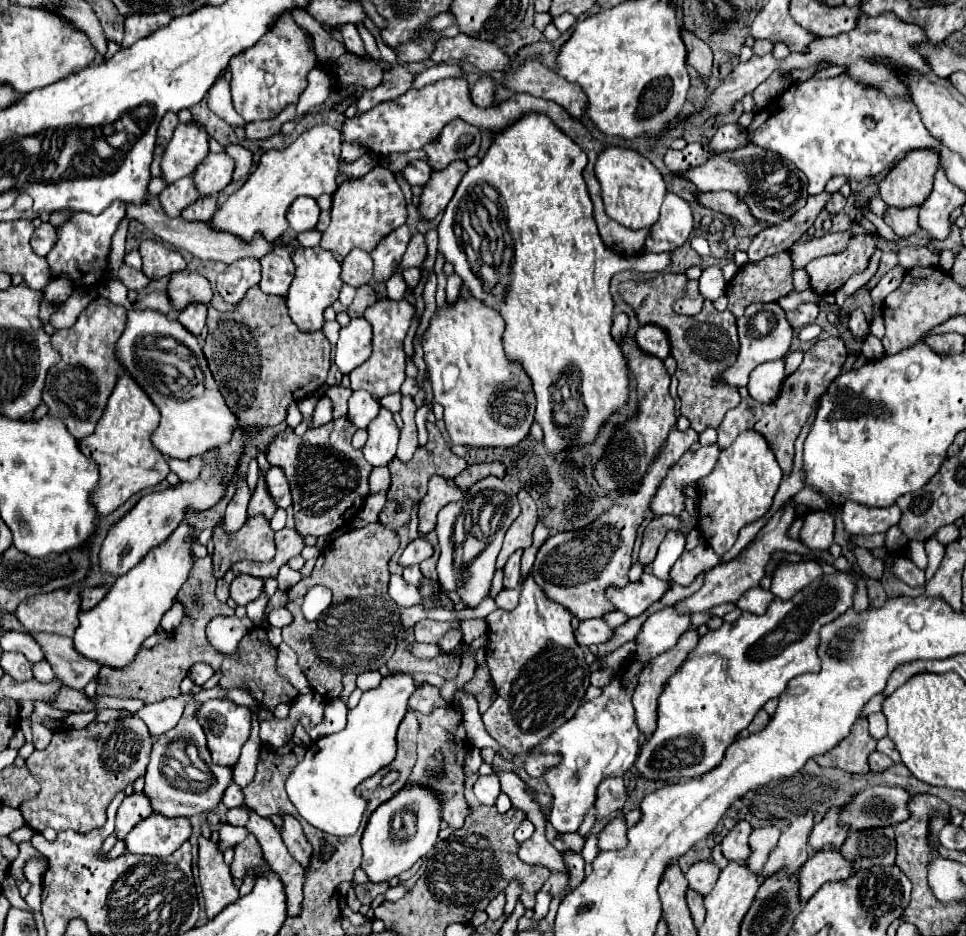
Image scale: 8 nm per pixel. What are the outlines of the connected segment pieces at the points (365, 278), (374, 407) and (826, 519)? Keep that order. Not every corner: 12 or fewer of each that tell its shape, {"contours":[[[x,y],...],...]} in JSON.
{"contours":[[[353,248],[341,262],[345,284],[359,288],[373,276],[369,252]],[[353,392],[347,418],[367,428],[381,406],[369,392]],[[823,510],[809,512],[799,540],[809,550],[829,550],[835,520]]]}

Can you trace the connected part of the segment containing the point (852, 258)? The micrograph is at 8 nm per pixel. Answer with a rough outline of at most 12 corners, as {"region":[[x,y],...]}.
{"region":[[853,236],[847,250],[805,268],[811,290],[831,294],[867,268],[875,240]]}

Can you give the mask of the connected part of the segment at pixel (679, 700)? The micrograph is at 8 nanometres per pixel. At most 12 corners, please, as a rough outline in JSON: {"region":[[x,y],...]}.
{"region":[[845,572],[701,636],[635,762],[697,778],[791,678],[821,670]]}

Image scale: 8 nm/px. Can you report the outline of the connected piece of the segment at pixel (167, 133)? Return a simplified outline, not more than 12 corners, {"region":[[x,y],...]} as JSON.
{"region":[[167,112],[159,124],[159,138],[169,142],[177,124],[177,114]]}

